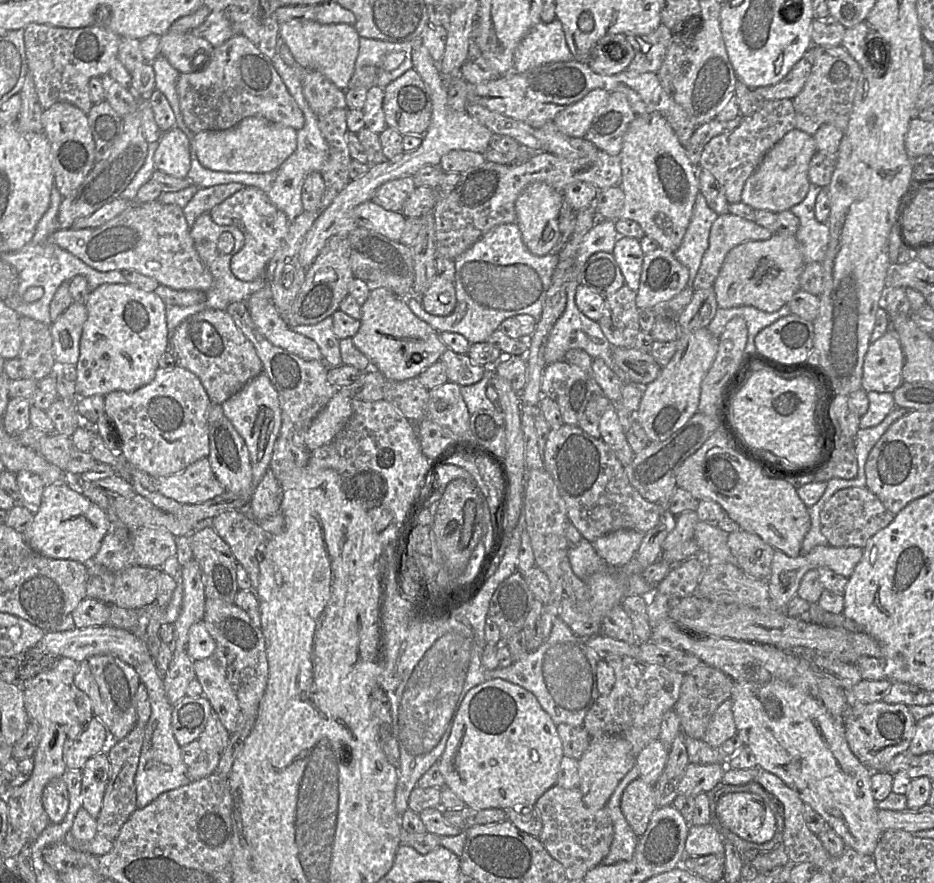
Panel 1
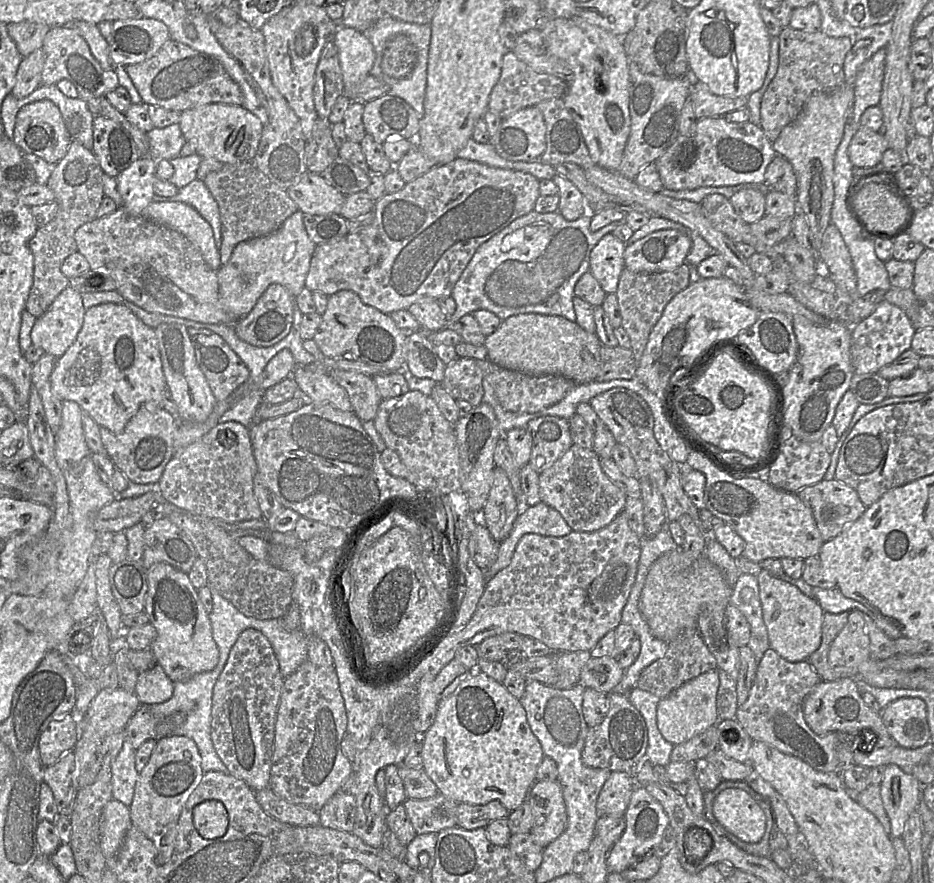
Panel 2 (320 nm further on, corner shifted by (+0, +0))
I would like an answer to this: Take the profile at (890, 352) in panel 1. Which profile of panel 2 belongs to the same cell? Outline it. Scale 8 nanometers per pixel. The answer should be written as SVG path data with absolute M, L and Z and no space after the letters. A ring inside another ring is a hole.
M882 300L875 310L851 328L850 353L854 373L877 373L911 348L916 329L907 314L899 307Z

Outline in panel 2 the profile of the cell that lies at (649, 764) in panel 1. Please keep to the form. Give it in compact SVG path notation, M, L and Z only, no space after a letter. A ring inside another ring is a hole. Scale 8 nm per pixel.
M623 771L612 772L597 799L596 809L599 817L624 816L636 786L635 776Z

